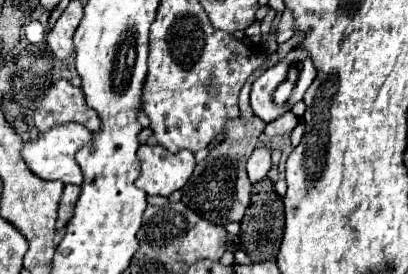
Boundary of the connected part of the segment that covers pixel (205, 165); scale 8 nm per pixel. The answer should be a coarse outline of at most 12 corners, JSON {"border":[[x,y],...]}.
{"border":[[236,118],[196,164],[182,202],[202,218],[240,222],[246,160],[264,132]]}

